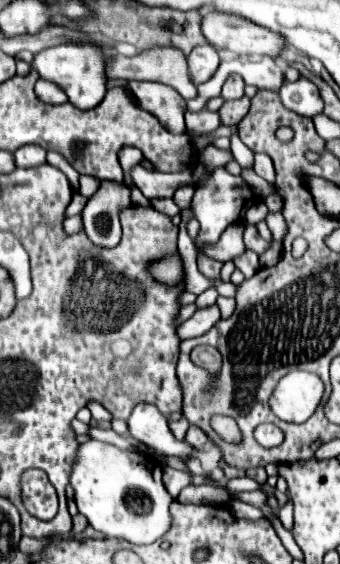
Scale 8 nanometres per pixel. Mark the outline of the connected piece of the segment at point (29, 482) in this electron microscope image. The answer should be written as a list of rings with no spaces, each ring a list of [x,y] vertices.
[[[26,470],[20,480],[20,486],[22,486],[22,502],[32,516],[50,520],[58,512],[56,490],[48,476],[44,476],[44,472]]]

